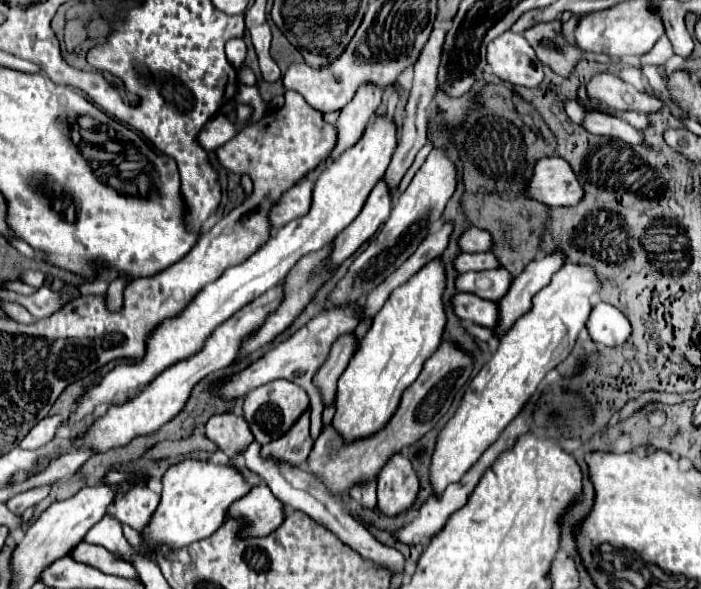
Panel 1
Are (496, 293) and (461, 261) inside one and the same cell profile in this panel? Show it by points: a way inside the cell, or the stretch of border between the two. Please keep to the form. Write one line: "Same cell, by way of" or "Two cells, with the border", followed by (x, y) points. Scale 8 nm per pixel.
Two cells, with the border (460, 274), (468, 272), (488, 271), (491, 269), (498, 269), (500, 266)

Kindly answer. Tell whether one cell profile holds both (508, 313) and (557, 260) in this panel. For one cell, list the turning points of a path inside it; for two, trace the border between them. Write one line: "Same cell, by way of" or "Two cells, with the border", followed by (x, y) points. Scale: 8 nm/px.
Same cell, by way of (523, 281)

